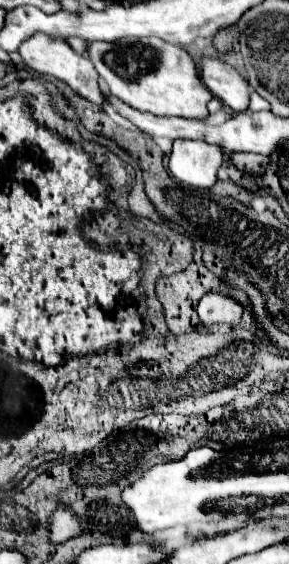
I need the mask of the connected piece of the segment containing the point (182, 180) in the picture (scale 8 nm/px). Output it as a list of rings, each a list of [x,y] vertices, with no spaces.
[[[176,139],[170,155],[170,171],[183,188],[209,189],[216,183],[216,171],[224,163],[222,149],[206,141]]]

